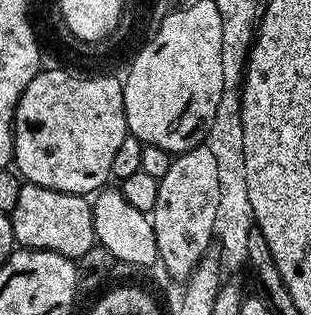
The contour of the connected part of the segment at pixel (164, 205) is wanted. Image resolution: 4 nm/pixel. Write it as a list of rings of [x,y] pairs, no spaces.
[[[207,144],[187,150],[184,154],[173,157],[166,176],[158,180],[158,201],[151,212],[157,257],[161,267],[164,266],[174,277],[184,280],[193,271],[197,262],[205,255],[214,242],[214,218],[219,202],[218,165]]]

